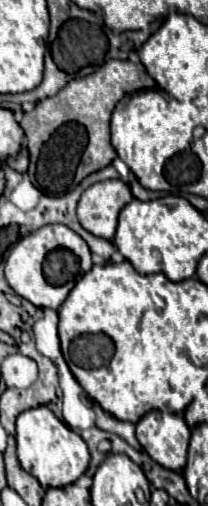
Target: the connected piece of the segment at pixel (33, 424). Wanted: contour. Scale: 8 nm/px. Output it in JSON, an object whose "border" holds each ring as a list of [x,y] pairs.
{"border":[[[38,406],[24,410],[16,420],[16,442],[18,442],[18,460],[22,468],[32,474],[44,488],[66,486],[76,482],[88,468],[90,452],[84,446],[84,440],[68,428],[48,406]]]}

